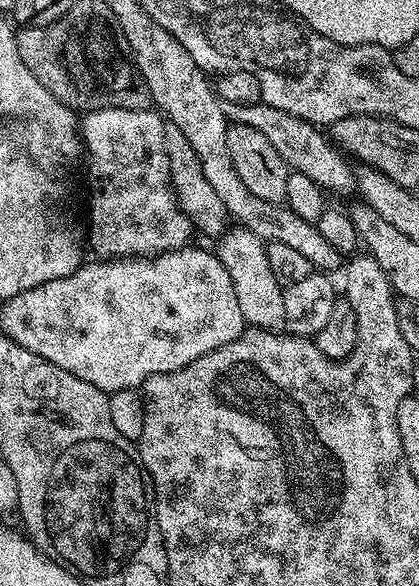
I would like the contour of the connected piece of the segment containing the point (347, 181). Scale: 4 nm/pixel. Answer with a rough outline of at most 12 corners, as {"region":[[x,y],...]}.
{"region":[[217,82],[230,123],[273,143],[288,171],[324,192],[355,190],[320,127],[262,101],[259,84]]}

